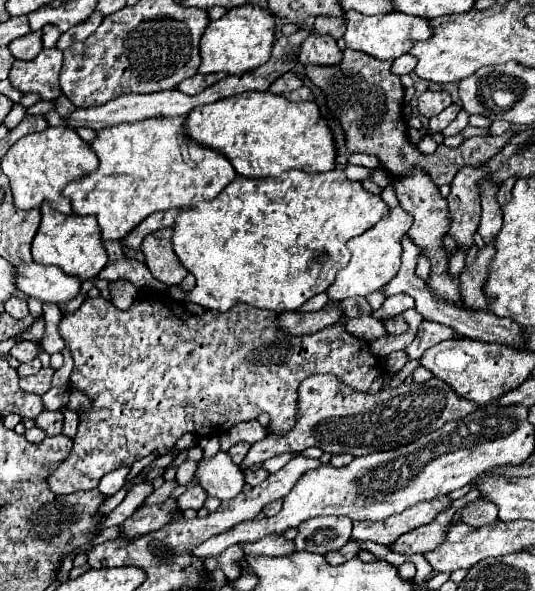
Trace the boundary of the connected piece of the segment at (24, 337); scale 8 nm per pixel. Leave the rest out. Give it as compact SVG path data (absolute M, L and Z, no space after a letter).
M38 319L38 321L30 327L30 331L22 333L20 337L16 337L16 343L18 343L18 341L34 341L34 343L38 343L38 341L42 339L42 335L44 335L44 319Z

